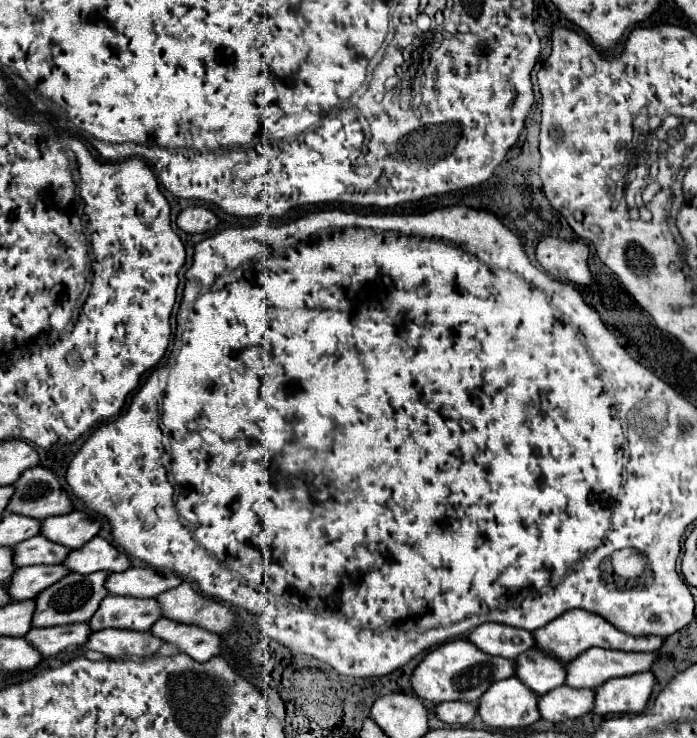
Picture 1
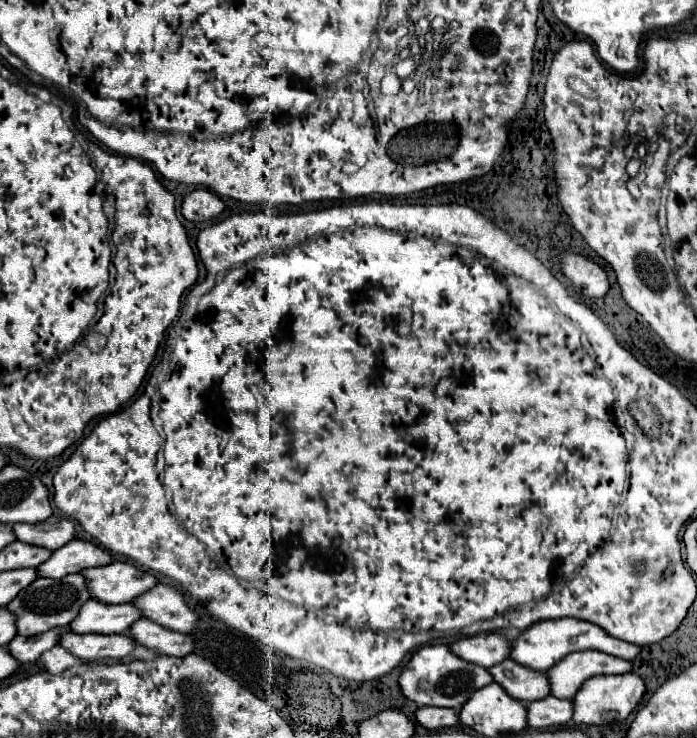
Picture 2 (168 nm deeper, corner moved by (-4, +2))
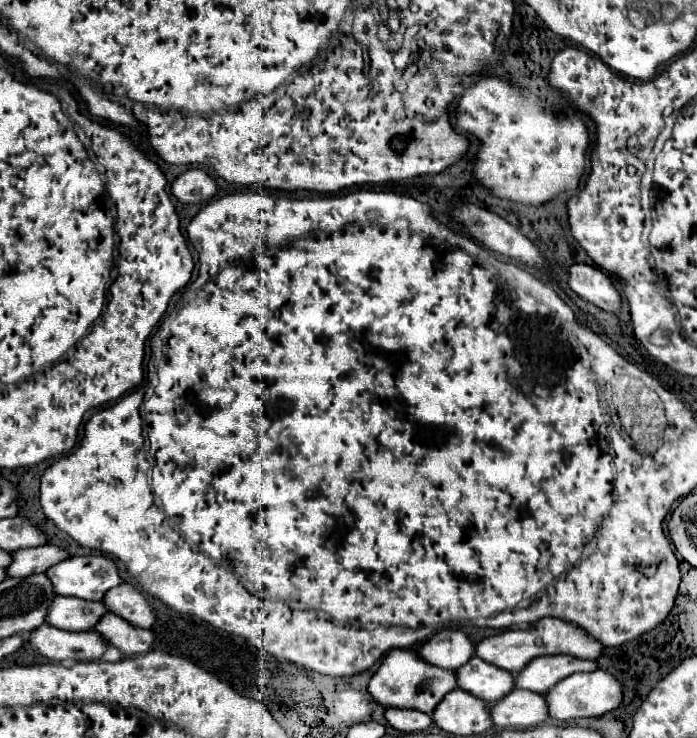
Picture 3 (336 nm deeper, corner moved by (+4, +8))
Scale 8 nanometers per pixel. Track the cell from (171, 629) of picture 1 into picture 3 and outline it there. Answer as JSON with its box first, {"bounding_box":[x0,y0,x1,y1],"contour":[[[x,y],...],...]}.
{"bounding_box":[92,612,154,656],"contour":[[[106,612],[92,630],[98,632],[108,646],[118,648],[124,656],[144,654],[152,648],[154,642],[154,634],[150,630],[134,628],[132,624],[128,624],[112,612]]]}

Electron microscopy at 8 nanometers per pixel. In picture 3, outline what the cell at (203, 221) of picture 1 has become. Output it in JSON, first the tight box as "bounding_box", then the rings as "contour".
{"bounding_box":[172,168,216,204],"contour":[[[190,168],[174,180],[172,194],[184,204],[206,202],[216,194],[216,182],[208,176],[208,172],[200,168]]]}

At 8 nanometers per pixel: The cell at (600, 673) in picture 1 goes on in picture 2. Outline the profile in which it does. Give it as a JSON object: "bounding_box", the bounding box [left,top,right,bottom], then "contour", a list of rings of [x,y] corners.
{"bounding_box":[548,650,630,698],"contour":[[[582,650],[568,654],[556,666],[552,666],[548,670],[548,678],[556,698],[574,698],[588,678],[600,674],[626,674],[630,670],[630,660],[616,658],[598,650]]]}

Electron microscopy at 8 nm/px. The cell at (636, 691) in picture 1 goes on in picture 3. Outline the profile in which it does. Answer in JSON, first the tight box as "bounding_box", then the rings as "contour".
{"bounding_box":[544,670,622,720],"contour":[[[602,670],[594,672],[580,672],[566,676],[556,688],[550,688],[544,694],[544,700],[548,704],[548,716],[552,720],[572,720],[572,718],[588,718],[588,716],[602,716],[622,702],[622,686],[620,682]]]}

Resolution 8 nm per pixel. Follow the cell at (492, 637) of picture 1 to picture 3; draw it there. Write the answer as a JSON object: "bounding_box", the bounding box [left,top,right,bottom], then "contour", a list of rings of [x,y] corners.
{"bounding_box":[416,630,474,670],"contour":[[[442,630],[424,642],[416,654],[428,662],[438,664],[440,668],[458,670],[474,656],[474,644],[460,630]]]}

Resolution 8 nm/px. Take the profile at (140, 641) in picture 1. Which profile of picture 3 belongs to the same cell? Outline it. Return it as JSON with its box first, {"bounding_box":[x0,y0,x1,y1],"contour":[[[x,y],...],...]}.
{"bounding_box":[28,624,106,662],"contour":[[[42,624],[36,628],[36,632],[30,632],[28,644],[32,650],[36,650],[40,656],[64,662],[64,660],[98,660],[106,652],[104,640],[96,636],[96,632],[66,632],[58,628],[50,628],[48,624]]]}

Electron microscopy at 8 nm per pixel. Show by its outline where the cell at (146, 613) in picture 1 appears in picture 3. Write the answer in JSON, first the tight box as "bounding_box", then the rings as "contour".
{"bounding_box":[46,596,106,632],"contour":[[[56,596],[56,600],[52,600],[52,608],[48,608],[46,624],[68,632],[84,632],[90,630],[104,614],[106,608],[102,602]]]}

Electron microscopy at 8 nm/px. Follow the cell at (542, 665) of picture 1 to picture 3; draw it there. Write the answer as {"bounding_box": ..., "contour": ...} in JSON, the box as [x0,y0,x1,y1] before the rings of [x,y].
{"bounding_box":[456,656,514,704],"contour":[[[474,656],[456,670],[456,688],[494,704],[514,688],[514,674]]]}

